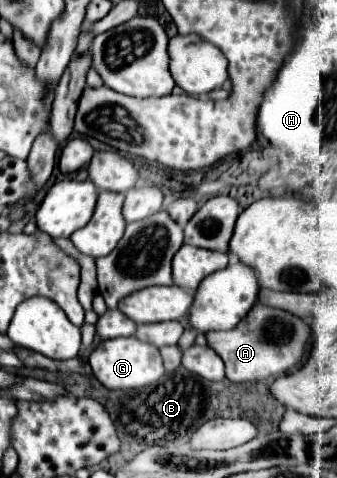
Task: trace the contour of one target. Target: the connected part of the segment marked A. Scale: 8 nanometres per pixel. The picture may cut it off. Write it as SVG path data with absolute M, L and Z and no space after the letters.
M255 303L235 329L209 331L205 337L207 345L221 355L227 367L227 379L233 383L243 383L283 375L297 367L311 337L311 327L287 311Z

